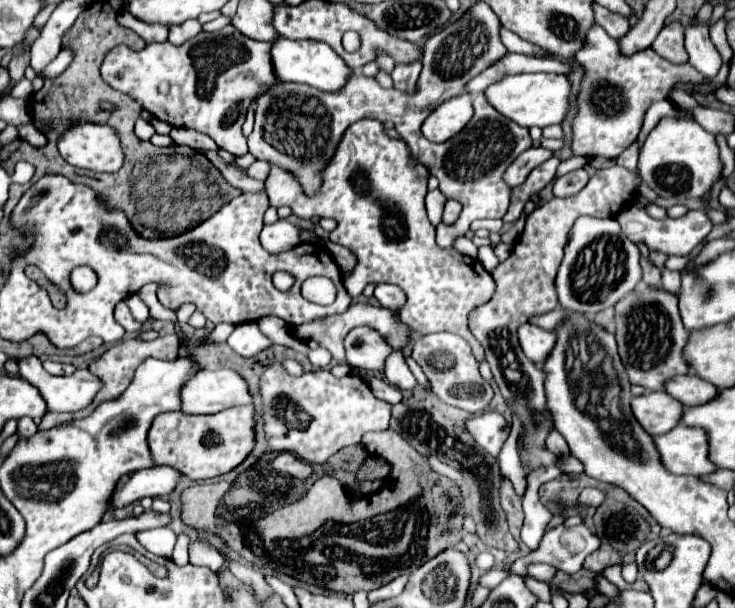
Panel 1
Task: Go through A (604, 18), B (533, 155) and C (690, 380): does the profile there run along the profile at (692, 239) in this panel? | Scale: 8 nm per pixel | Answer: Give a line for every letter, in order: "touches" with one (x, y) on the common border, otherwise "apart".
A: apart
B: apart
C: apart

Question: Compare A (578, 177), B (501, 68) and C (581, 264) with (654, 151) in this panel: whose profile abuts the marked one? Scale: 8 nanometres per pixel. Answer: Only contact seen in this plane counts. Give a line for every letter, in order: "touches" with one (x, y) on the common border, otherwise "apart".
A: apart
B: apart
C: apart

